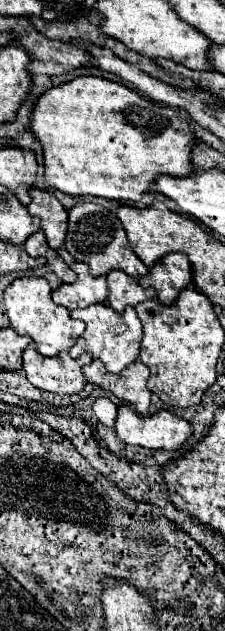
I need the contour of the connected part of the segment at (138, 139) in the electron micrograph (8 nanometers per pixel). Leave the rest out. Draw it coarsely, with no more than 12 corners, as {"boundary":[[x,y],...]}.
{"boundary":[[104,77],[32,113],[46,183],[134,201],[188,177],[188,113]]}

